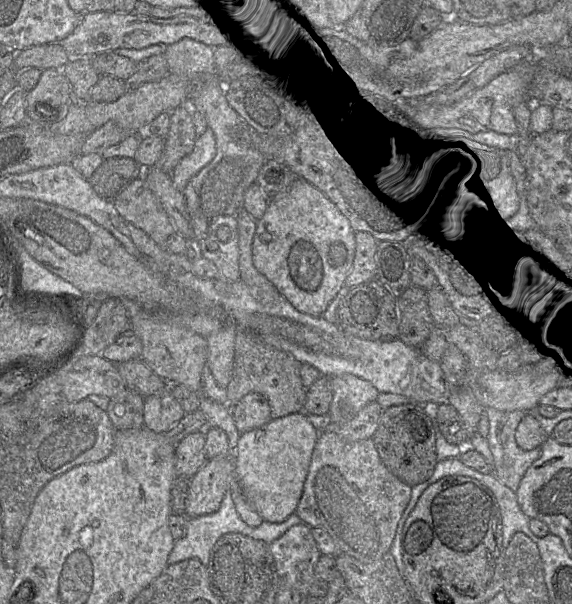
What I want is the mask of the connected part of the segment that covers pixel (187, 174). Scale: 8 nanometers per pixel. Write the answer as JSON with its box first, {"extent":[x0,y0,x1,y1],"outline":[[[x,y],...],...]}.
{"extent":[171,128,216,193],"outline":[[[211,128],[197,137],[193,150],[184,156],[171,172],[174,186],[183,193],[185,186],[215,157],[216,139]]]}

